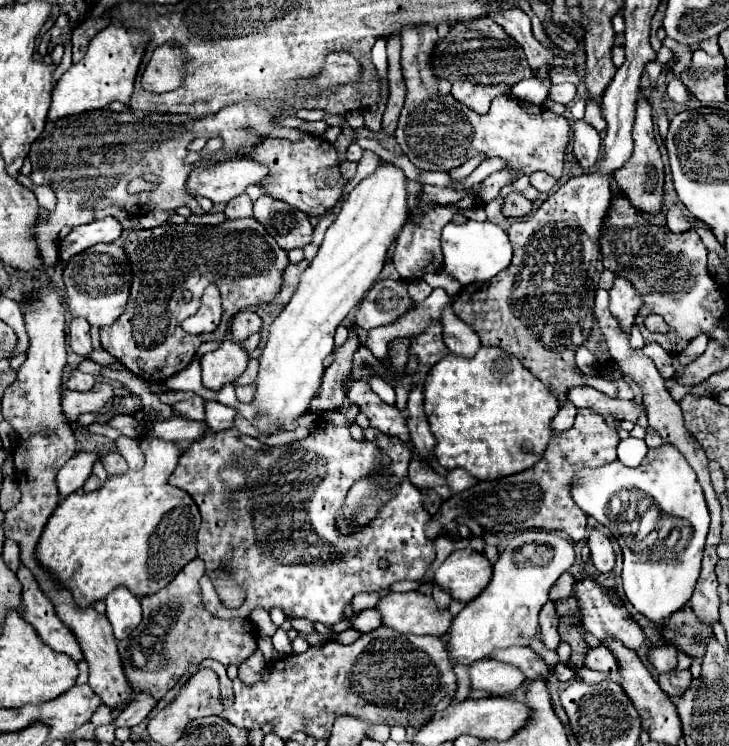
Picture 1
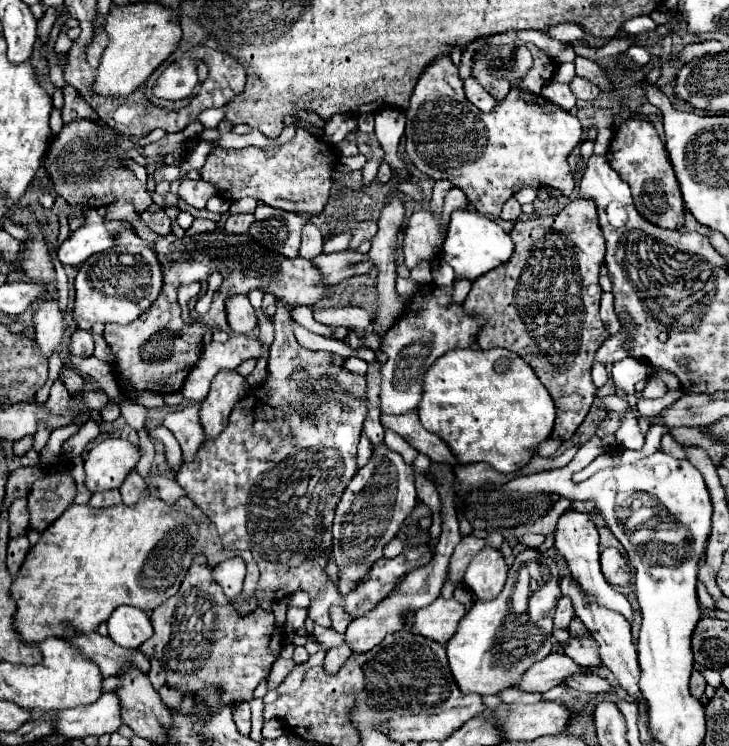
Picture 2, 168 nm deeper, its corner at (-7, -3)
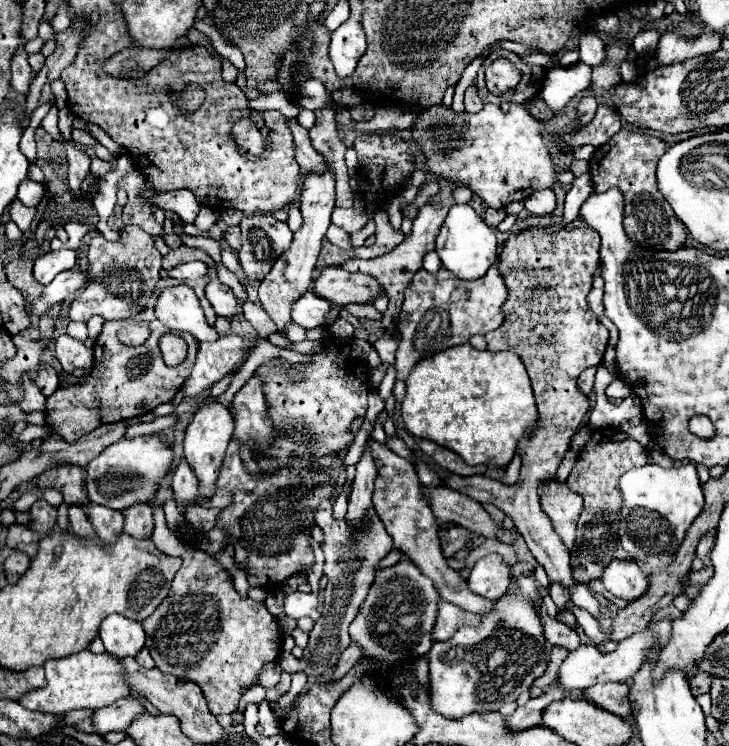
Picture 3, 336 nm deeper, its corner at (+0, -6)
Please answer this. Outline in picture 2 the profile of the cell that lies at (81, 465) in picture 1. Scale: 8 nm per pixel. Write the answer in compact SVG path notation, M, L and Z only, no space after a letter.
M105 438L93 444L85 456L85 486L89 492L119 488L139 460L139 446L121 440Z

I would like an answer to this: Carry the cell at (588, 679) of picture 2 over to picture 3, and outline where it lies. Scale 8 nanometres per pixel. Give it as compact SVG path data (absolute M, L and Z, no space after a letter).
M598 683L586 689L586 695L598 707L614 715L628 717L632 715L632 705L628 701L628 689L630 689L628 683Z

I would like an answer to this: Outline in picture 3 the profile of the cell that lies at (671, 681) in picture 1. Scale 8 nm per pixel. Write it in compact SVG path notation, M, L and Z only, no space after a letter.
M702 671L698 675L694 675L692 681L690 681L690 689L692 689L692 693L696 697L702 695L702 693L708 693L710 691L710 685L712 685L712 675L702 673Z

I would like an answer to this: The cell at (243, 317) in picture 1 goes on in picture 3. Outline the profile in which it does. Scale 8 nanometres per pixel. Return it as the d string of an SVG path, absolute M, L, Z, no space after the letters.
M212 277L206 285L206 297L214 307L216 315L220 317L236 317L238 315L238 301L230 287L222 285L216 277Z

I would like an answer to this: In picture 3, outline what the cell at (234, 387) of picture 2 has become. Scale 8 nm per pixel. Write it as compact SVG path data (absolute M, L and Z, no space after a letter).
M220 403L198 409L194 413L194 419L190 421L190 425L186 429L184 457L186 457L188 465L192 465L192 469L196 471L200 497L210 499L214 495L214 491L216 491L216 477L220 473L220 461L224 459L224 453L226 453L226 447L230 443L232 431L234 431L234 419L230 417L228 407L224 407Z

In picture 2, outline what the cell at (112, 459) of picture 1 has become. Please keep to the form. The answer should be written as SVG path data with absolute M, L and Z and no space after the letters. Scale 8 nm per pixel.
M131 470L131 474L127 474L127 478L123 480L119 490L121 490L121 498L125 504L135 504L145 490L145 482L137 470Z

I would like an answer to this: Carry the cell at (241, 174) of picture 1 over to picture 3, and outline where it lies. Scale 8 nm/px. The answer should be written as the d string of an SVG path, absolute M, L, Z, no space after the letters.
M148 183L140 189L138 193L140 199L148 201L150 205L164 209L164 211L174 211L180 215L180 219L184 223L192 223L200 211L200 205L196 203L196 197L188 191L188 189L180 189L180 191L166 191L166 193L158 193L154 187L150 187Z

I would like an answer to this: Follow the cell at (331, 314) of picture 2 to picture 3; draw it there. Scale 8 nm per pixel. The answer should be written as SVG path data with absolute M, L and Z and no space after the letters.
M304 293L300 295L292 305L292 321L302 325L304 329L314 329L318 325L324 325L326 313L330 309L330 301L318 297L316 293Z

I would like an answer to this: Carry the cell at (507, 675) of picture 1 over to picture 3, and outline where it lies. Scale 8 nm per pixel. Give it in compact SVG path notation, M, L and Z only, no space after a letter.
M648 627L642 633L634 633L632 637L620 641L614 653L600 653L596 647L580 645L580 649L572 651L562 663L556 683L566 691L572 691L572 689L588 689L596 683L606 681L628 681L632 679L636 669L640 669L640 665L644 663L644 649L648 649L648 645L652 645L652 633L648 633Z

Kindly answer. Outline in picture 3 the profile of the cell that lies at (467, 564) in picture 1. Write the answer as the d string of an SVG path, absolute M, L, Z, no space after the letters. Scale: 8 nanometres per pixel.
M492 553L476 561L468 577L468 587L472 593L496 601L506 593L510 581L510 565L500 555Z

